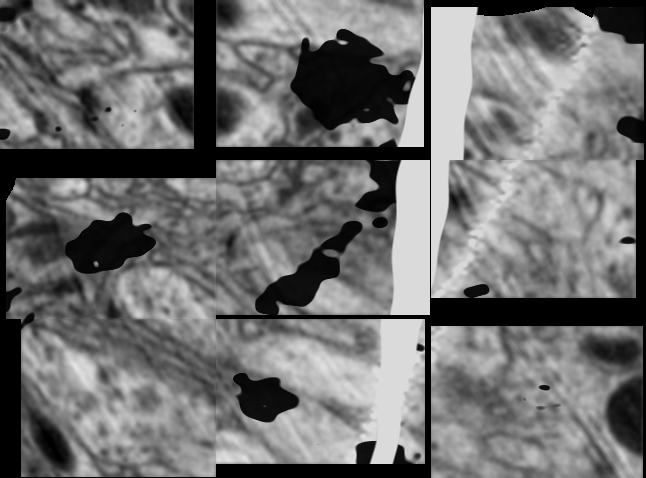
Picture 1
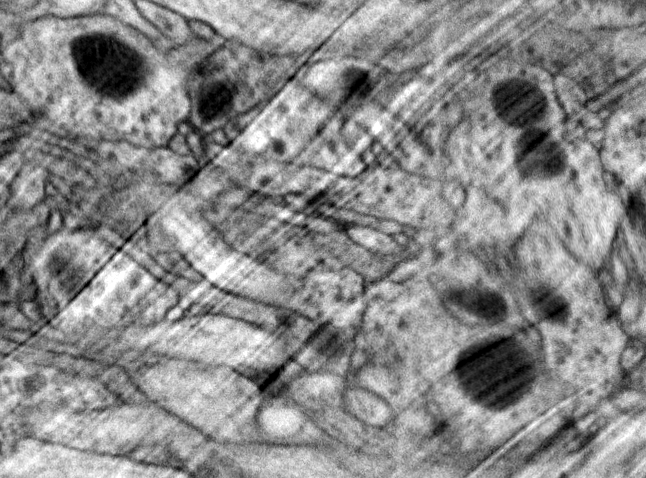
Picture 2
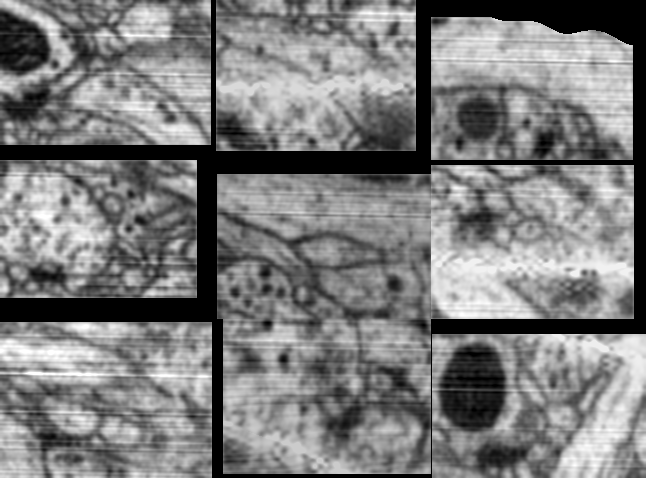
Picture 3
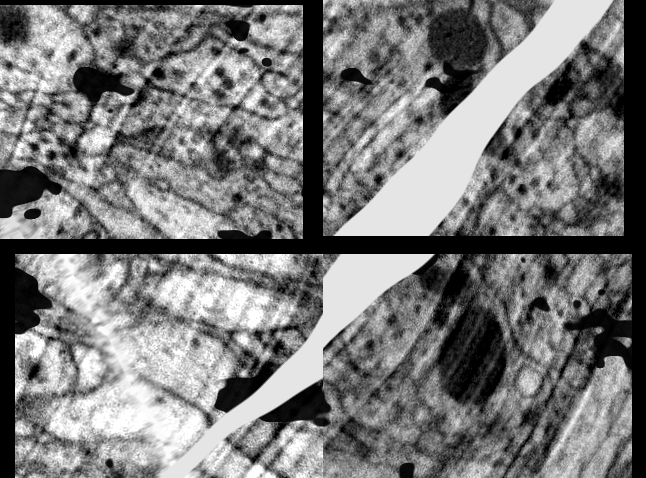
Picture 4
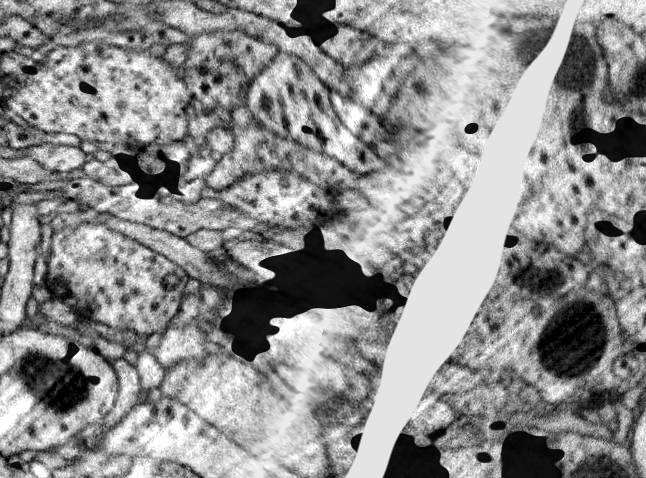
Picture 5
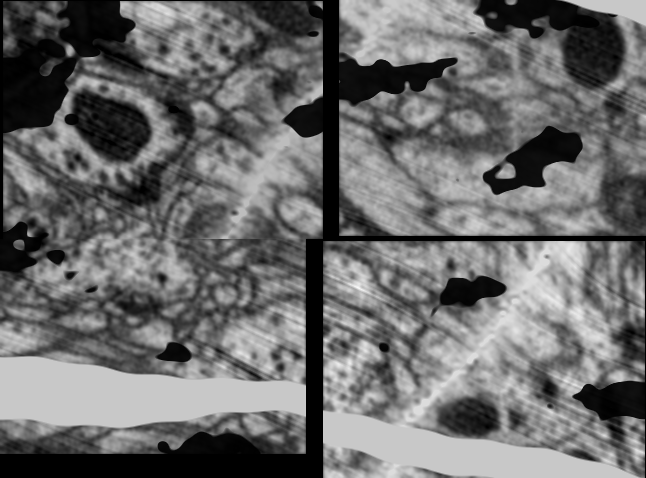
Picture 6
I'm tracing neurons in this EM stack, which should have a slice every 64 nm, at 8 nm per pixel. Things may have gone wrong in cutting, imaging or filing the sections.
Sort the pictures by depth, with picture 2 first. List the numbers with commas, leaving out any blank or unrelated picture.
2, 1, 4, 5, 3, 6

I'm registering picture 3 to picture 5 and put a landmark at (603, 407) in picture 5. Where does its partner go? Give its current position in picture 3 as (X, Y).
(507, 467)

